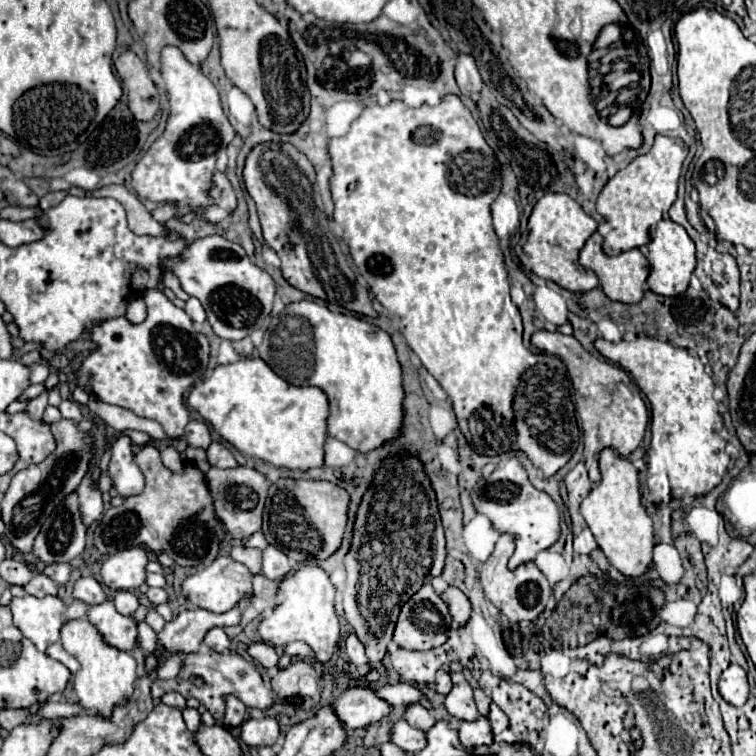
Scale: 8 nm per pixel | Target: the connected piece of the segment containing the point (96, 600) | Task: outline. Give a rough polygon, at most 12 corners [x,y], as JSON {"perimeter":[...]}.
{"perimeter":[[81,576],[73,586],[73,598],[89,606],[105,596],[95,578]]}

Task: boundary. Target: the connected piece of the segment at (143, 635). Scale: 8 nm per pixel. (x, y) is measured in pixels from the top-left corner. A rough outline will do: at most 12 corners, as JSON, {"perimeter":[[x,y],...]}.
{"perimeter":[[145,622],[139,624],[137,646],[145,658],[159,646],[159,638]]}

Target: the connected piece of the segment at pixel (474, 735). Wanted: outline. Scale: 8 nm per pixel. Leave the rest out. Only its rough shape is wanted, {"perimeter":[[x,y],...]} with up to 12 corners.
{"perimeter":[[479,716],[459,724],[465,748],[493,742],[489,720]]}

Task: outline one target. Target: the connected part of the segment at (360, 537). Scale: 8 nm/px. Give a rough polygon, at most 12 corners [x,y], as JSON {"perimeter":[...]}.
{"perimeter":[[387,456],[345,556],[345,618],[381,662],[401,606],[443,572],[419,456]]}

